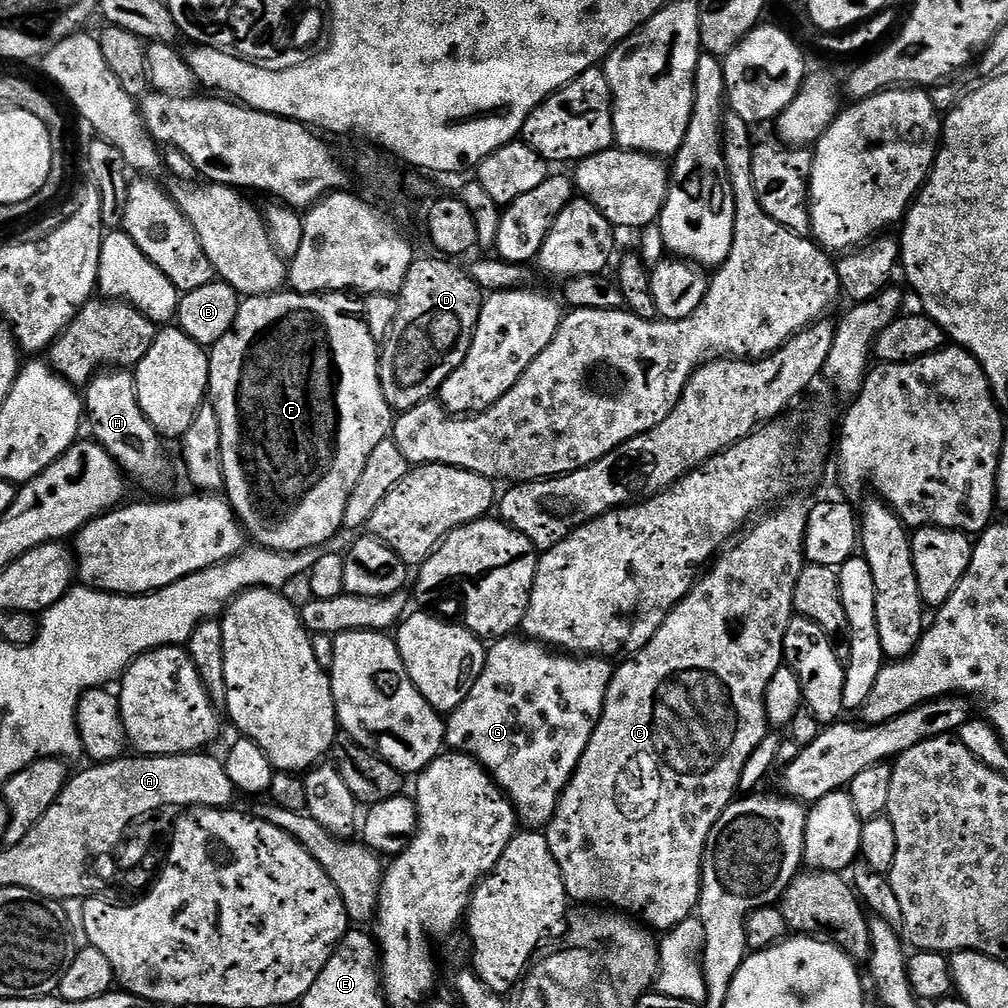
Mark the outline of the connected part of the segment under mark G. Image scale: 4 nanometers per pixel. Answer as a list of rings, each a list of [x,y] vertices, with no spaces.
[[[520,634],[511,636],[501,636],[487,649],[484,665],[482,666],[482,674],[478,674],[478,682],[474,682],[474,690],[470,690],[470,694],[462,702],[462,706],[458,706],[453,712],[447,713],[446,723],[444,726],[444,742],[445,745],[453,752],[460,752],[463,756],[475,756],[478,763],[488,771],[488,775],[495,780],[501,792],[511,800],[512,805],[516,808],[516,815],[521,821],[524,820],[529,829],[540,830],[552,821],[552,815],[556,812],[556,807],[560,801],[564,788],[572,780],[574,770],[578,766],[578,762],[582,758],[582,754],[586,750],[586,746],[590,742],[590,738],[594,734],[596,724],[600,720],[600,715],[604,709],[606,702],[606,694],[608,687],[612,681],[614,671],[613,665],[604,658],[577,658],[572,654],[561,654],[559,651],[553,650],[538,640],[529,640]]]

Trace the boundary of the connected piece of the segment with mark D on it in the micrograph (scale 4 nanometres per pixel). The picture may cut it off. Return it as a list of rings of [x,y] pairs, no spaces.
[[[435,258],[436,260],[420,260],[413,259],[410,270],[406,274],[406,282],[402,286],[402,290],[398,294],[400,305],[398,306],[398,318],[394,318],[392,328],[388,331],[387,340],[383,341],[382,351],[380,352],[380,381],[382,382],[382,394],[386,394],[386,402],[397,413],[410,410],[414,406],[418,406],[422,402],[433,399],[439,393],[442,382],[446,382],[446,378],[450,378],[450,374],[454,374],[454,370],[458,370],[458,366],[462,366],[462,362],[466,358],[466,354],[470,350],[470,342],[474,330],[478,326],[478,318],[480,317],[480,306],[482,303],[482,290],[473,282],[471,275],[467,271],[464,272],[460,268],[455,268],[455,263],[449,262],[444,258]]]

